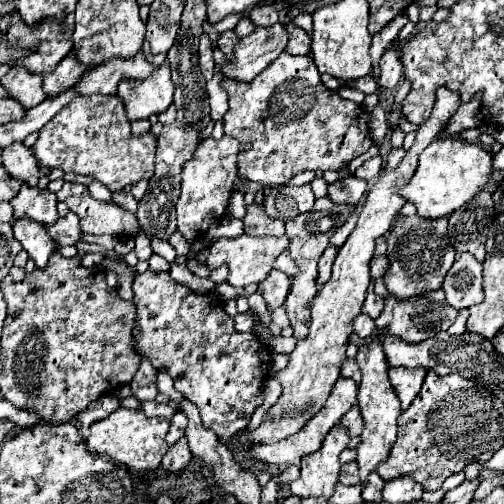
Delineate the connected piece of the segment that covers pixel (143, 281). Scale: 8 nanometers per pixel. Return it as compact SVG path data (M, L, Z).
M144 272L134 278L134 304L140 322L140 338L136 350L144 354L154 368L166 368L174 378L174 388L198 406L202 424L206 430L212 430L222 444L226 444L236 432L244 430L250 424L250 418L258 406L262 406L262 386L268 374L270 350L254 336L240 334L234 328L234 322L224 314L222 302L214 294L196 294L186 286L174 284L168 272Z

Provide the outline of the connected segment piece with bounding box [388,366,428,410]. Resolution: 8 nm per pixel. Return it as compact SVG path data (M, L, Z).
M416 366L416 368L390 368L390 382L394 386L394 392L398 394L400 398L400 404L402 404L402 410L406 410L410 406L410 402L416 398L416 394L420 392L422 388L422 382L424 382L424 376L426 376L426 368L422 366Z

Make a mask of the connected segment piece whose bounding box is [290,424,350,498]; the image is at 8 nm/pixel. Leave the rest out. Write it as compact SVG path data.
M338 424L326 434L318 452L302 458L300 478L290 484L290 490L298 498L330 498L338 482L340 460L338 454L348 446L350 436Z

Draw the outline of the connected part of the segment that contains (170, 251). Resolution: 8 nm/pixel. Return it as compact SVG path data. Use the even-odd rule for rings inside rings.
M147 236L147 238L150 240L151 248L155 254L163 257L170 264L175 263L178 256L174 248L167 241L150 236Z

